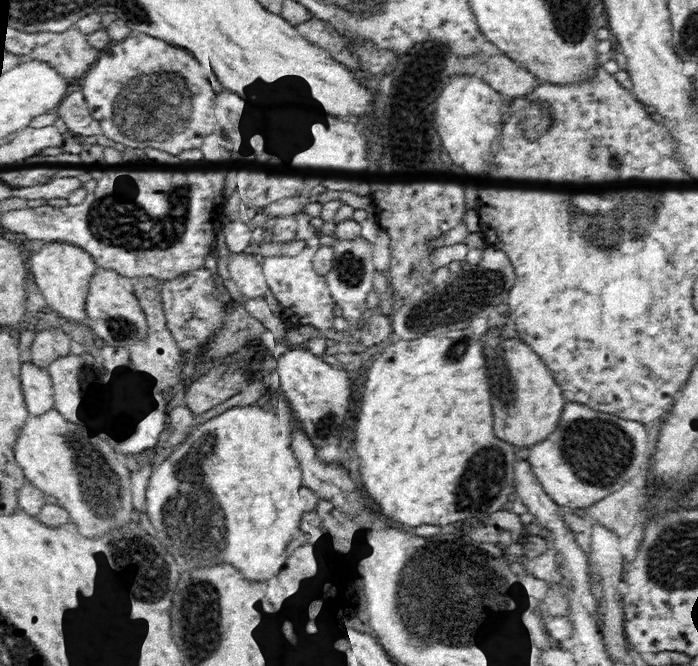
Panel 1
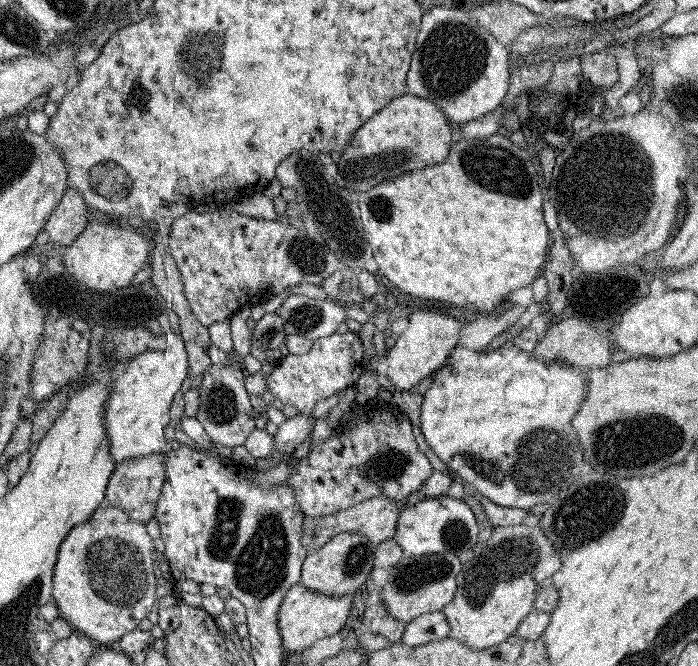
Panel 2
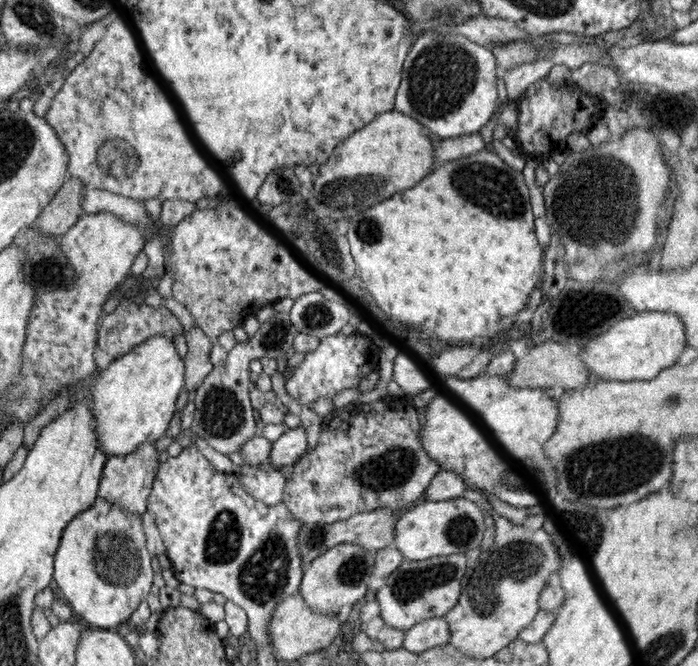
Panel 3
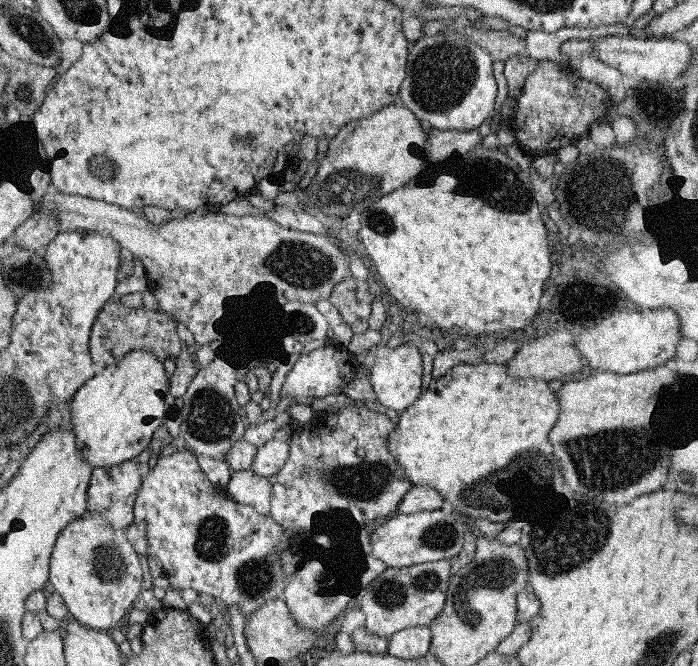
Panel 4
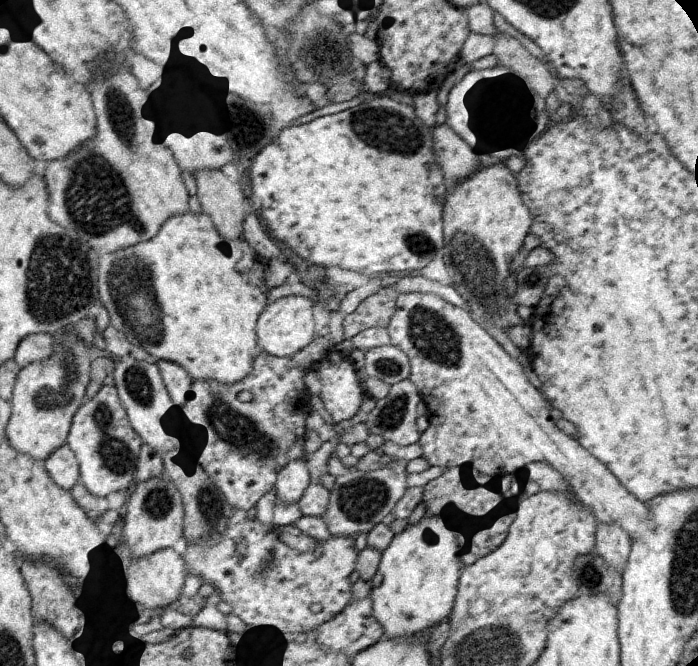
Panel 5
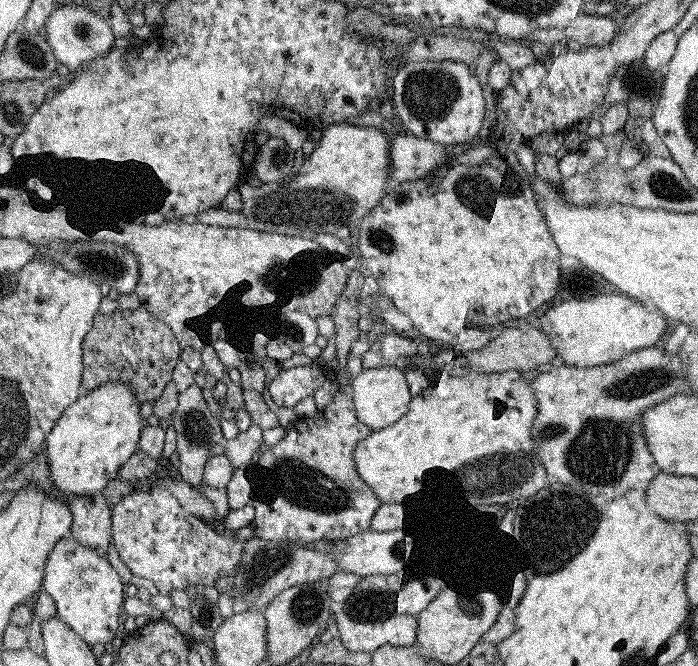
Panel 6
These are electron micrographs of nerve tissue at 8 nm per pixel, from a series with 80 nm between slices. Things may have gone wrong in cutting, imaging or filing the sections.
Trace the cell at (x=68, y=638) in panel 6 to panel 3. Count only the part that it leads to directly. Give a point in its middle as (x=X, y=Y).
(x=105, y=663)

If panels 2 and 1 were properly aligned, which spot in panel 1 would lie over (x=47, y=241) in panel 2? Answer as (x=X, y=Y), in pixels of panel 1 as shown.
(x=482, y=45)

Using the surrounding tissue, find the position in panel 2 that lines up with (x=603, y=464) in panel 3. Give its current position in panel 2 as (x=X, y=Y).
(x=615, y=441)

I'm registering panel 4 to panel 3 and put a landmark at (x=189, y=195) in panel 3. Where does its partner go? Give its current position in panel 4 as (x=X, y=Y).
(x=174, y=207)

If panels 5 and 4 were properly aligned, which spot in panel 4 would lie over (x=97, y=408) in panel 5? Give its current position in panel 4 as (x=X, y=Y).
(x=431, y=582)

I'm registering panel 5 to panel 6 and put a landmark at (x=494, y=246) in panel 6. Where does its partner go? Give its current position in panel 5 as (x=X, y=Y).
(x=327, y=176)

